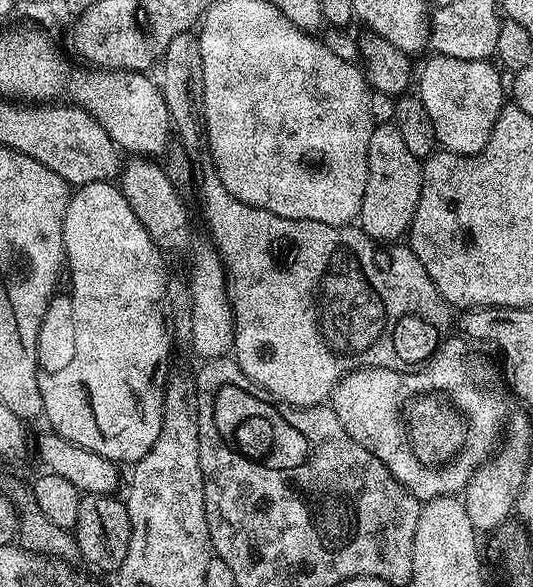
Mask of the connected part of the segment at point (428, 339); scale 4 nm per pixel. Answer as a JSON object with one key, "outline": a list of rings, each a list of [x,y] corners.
{"outline":[[[185,30],[180,32],[177,36],[173,37],[168,43],[168,48],[164,48],[160,59],[160,71],[162,70],[162,75],[157,75],[156,81],[160,92],[164,96],[164,104],[168,108],[168,116],[170,117],[170,125],[172,127],[173,133],[178,133],[178,142],[180,145],[186,149],[186,154],[188,157],[194,161],[194,174],[198,177],[198,198],[202,201],[202,214],[206,217],[206,226],[210,229],[210,238],[212,241],[213,249],[218,251],[218,257],[222,259],[222,267],[226,269],[226,291],[230,297],[230,307],[234,313],[234,349],[232,351],[232,357],[235,362],[238,363],[238,367],[244,372],[244,376],[248,376],[248,380],[252,380],[260,388],[264,388],[270,394],[270,397],[279,401],[287,402],[289,406],[317,406],[319,404],[325,403],[329,399],[331,391],[334,390],[335,384],[342,379],[346,374],[351,374],[354,370],[362,370],[365,366],[375,366],[376,368],[388,368],[389,370],[404,370],[407,368],[417,367],[419,364],[425,363],[426,359],[431,358],[434,355],[435,350],[438,349],[440,343],[443,341],[444,336],[451,333],[450,330],[450,313],[452,313],[451,307],[448,303],[442,299],[440,292],[436,288],[436,284],[432,284],[432,276],[428,276],[428,272],[424,272],[424,264],[420,264],[418,257],[412,253],[409,245],[406,244],[390,244],[382,245],[374,241],[373,238],[369,238],[361,228],[354,224],[347,224],[344,226],[333,226],[332,224],[320,224],[319,222],[313,222],[312,220],[292,220],[291,218],[281,218],[276,216],[272,212],[267,210],[261,210],[260,208],[252,208],[252,204],[244,204],[240,200],[233,198],[224,187],[222,187],[222,181],[220,176],[214,168],[214,161],[210,158],[210,151],[206,144],[206,139],[204,137],[204,123],[200,117],[200,99],[202,96],[202,61],[200,60],[200,44],[198,43],[197,33]]]}

